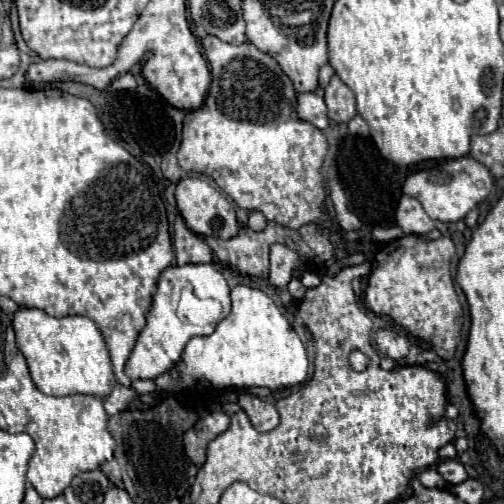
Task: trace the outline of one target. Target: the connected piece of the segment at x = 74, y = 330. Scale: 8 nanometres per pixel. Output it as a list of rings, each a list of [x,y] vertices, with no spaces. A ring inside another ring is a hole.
[[[20,308],[14,312],[14,330],[18,350],[28,360],[30,376],[34,384],[50,396],[68,394],[90,394],[96,398],[106,398],[116,380],[112,372],[112,362],[104,338],[96,324],[86,316],[48,316],[44,310]]]

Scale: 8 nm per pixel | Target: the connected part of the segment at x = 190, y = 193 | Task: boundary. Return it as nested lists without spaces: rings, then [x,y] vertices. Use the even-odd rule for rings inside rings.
[[[182,178],[176,188],[176,202],[178,212],[186,220],[188,228],[200,236],[218,236],[218,238],[232,238],[238,234],[238,220],[236,220],[236,206],[214,186],[200,178]]]

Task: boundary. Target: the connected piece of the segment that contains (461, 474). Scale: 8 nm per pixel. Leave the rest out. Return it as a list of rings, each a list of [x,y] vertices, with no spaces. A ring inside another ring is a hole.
[[[442,460],[436,464],[436,470],[442,474],[442,478],[450,484],[460,484],[468,478],[464,466],[458,460]]]

